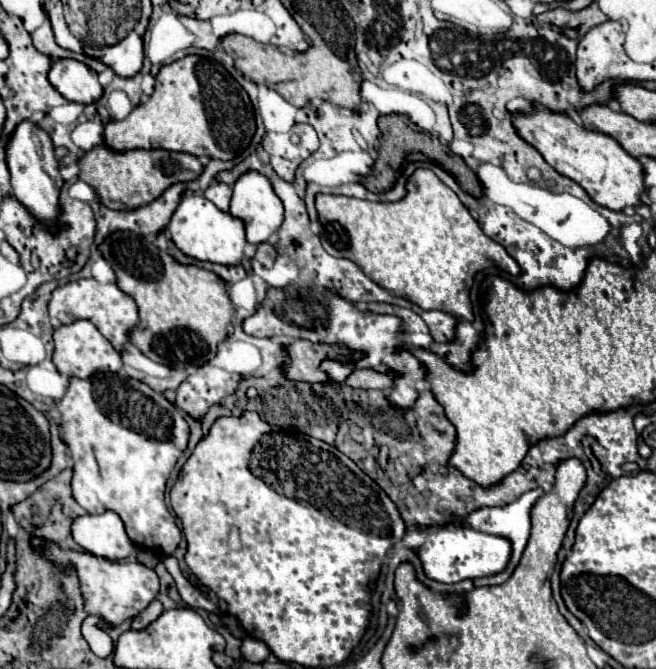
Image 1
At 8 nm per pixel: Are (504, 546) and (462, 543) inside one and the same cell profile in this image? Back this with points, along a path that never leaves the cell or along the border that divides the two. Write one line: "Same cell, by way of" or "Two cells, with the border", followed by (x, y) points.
Same cell, by way of (483, 538)

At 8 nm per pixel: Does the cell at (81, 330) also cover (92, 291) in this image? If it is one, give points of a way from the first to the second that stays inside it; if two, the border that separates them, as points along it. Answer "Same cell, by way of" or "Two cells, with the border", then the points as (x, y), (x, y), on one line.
Two cells, with the border (55, 325), (88, 320), (96, 325), (99, 332), (121, 352)

